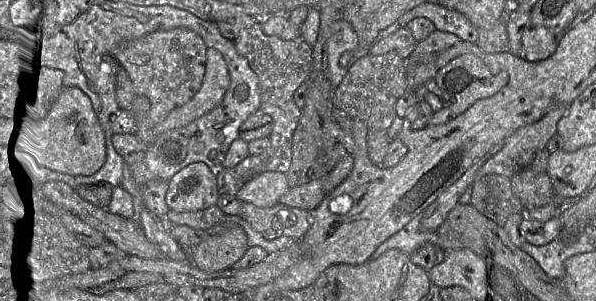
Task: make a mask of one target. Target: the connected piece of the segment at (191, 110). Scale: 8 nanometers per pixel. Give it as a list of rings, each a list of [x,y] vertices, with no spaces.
[[[208,48],[205,74],[199,91],[184,105],[173,109],[156,125],[156,137],[162,133],[187,126],[223,101],[230,85],[230,74],[222,54]]]

